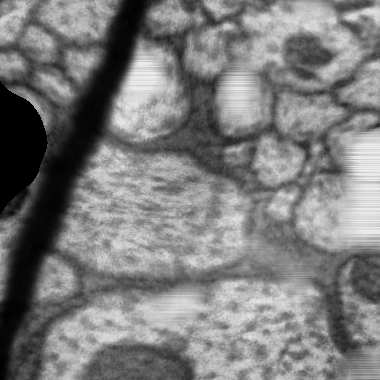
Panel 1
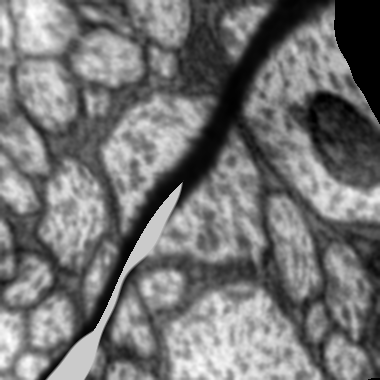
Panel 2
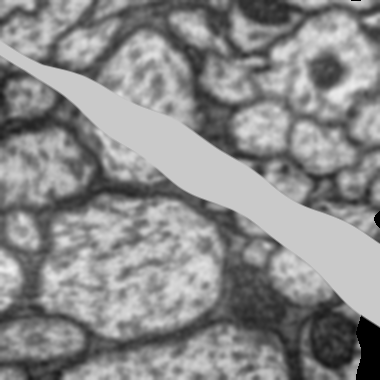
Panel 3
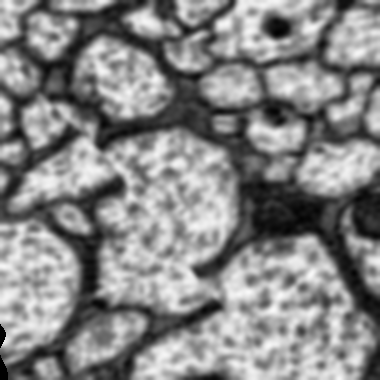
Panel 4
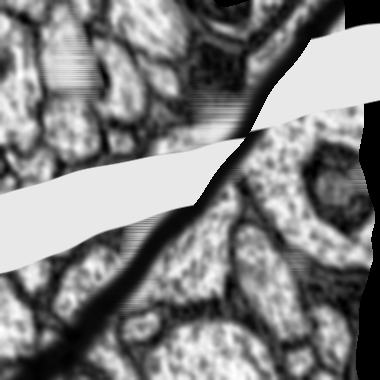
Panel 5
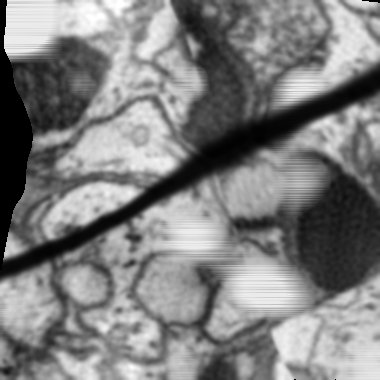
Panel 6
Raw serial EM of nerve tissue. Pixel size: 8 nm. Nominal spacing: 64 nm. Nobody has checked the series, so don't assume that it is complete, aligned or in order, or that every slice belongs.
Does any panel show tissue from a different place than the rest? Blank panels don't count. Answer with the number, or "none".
6

